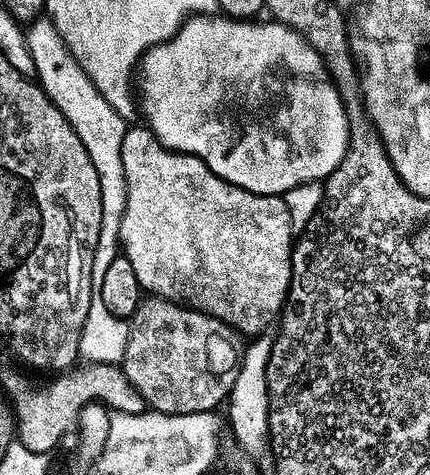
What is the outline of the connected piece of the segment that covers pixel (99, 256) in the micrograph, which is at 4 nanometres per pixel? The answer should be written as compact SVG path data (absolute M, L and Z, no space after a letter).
M40 17L34 20L26 32L27 44L33 55L36 78L46 93L62 113L65 114L66 120L73 125L74 132L85 145L89 152L89 157L93 160L93 165L97 169L98 176L101 177L101 197L102 197L102 221L101 234L97 241L97 251L93 259L93 300L89 309L88 320L85 323L85 332L81 337L80 358L92 365L109 365L120 366L124 359L125 349L128 347L129 333L131 332L130 324L123 319L119 319L111 313L102 300L102 283L106 278L106 270L113 265L113 261L120 258L120 229L121 221L124 219L125 205L128 201L127 182L125 181L124 161L121 157L121 149L124 147L124 139L129 130L128 120L123 119L119 113L101 96L100 90L89 80L88 74L80 67L80 63L73 57L70 49L65 45L64 39L57 32L56 25L49 17Z

